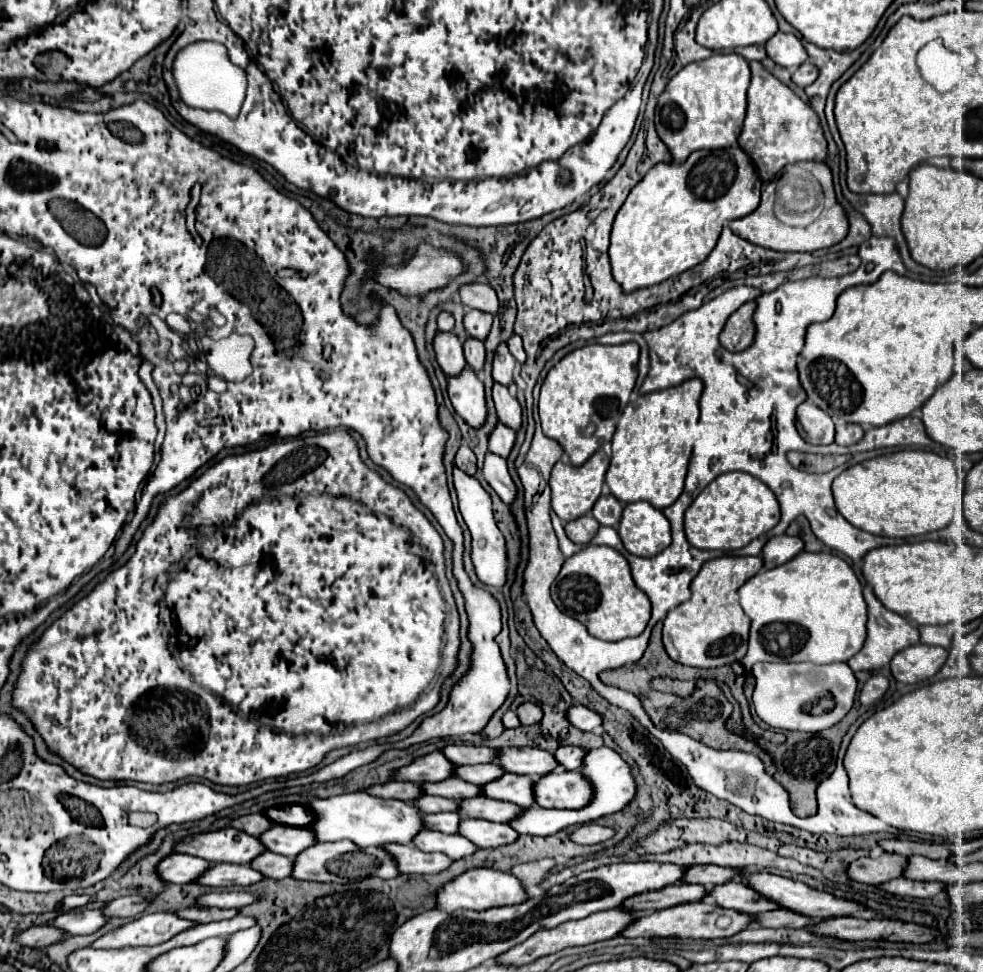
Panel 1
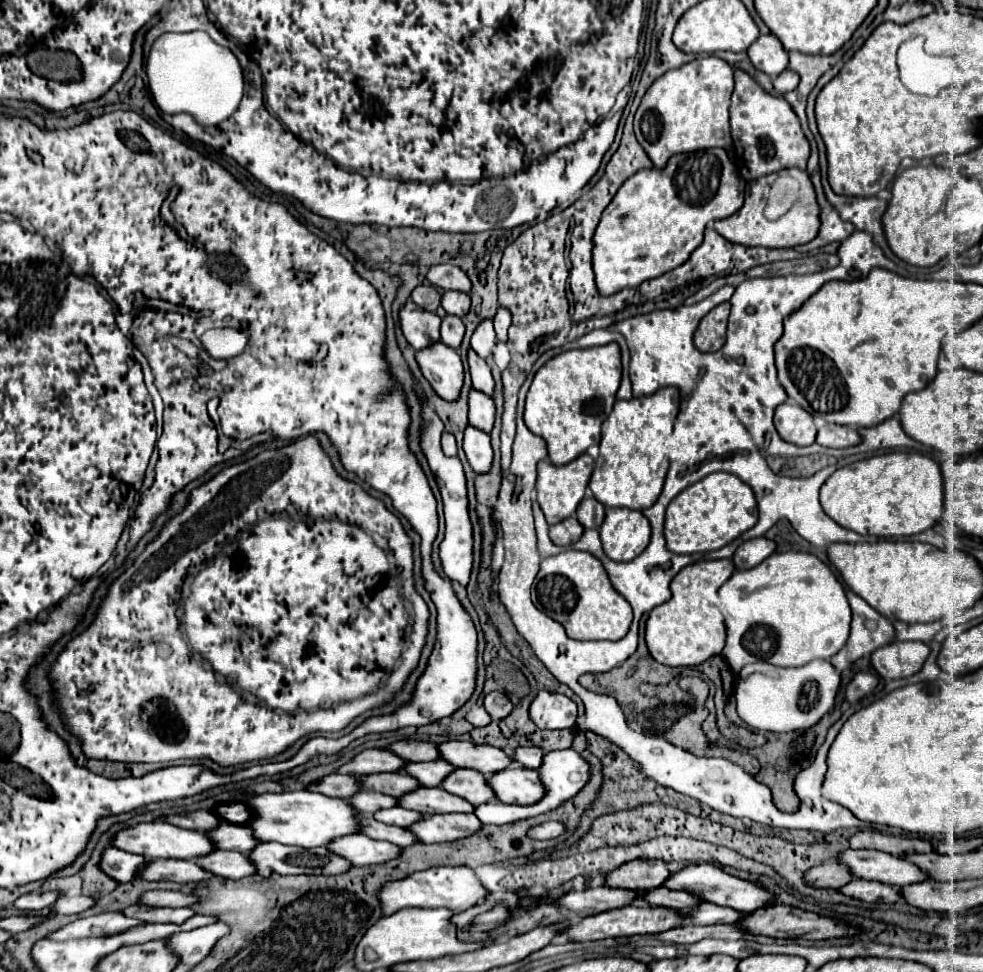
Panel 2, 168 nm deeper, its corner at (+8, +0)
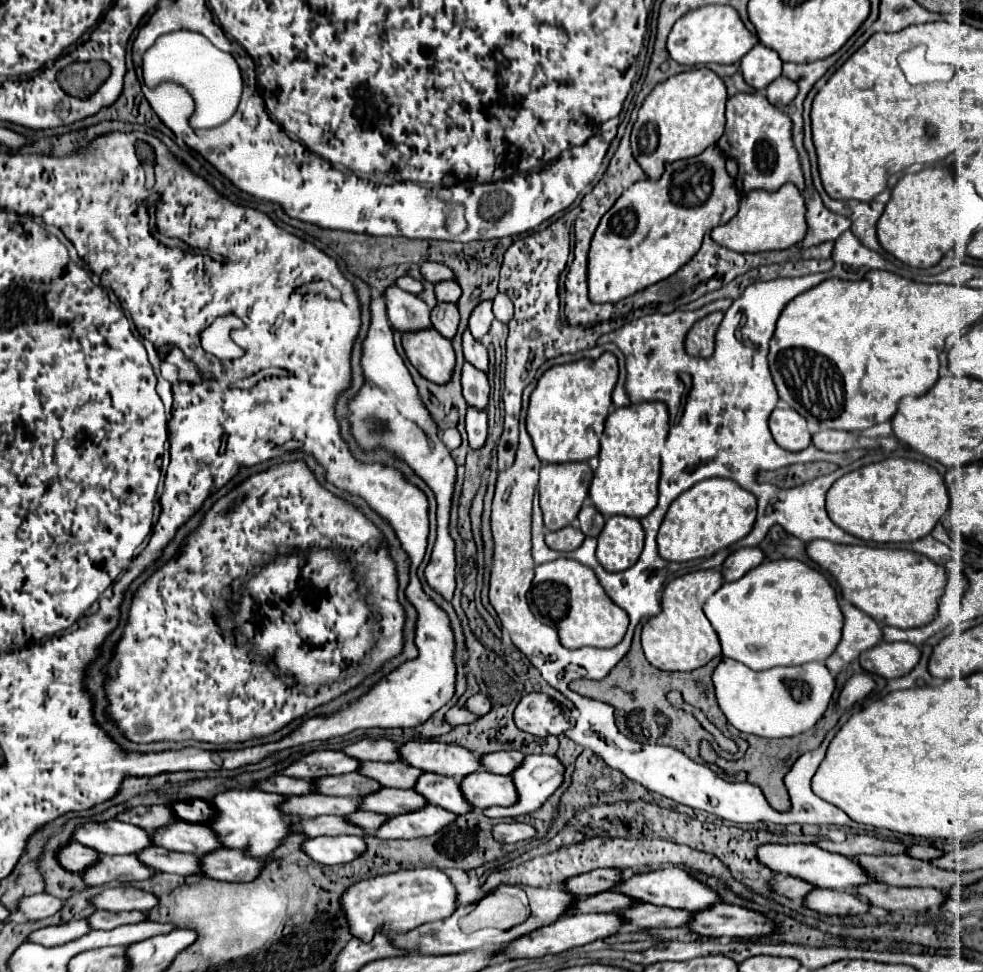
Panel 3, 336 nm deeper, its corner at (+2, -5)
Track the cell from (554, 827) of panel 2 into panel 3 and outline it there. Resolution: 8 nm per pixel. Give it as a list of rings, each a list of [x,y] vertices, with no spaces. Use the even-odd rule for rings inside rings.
[[[497,823],[493,825],[493,837],[499,843],[517,843],[535,837],[535,829],[525,823]]]

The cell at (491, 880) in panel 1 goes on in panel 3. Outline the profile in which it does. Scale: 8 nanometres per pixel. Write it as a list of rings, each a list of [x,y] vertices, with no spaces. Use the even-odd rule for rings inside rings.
[[[435,867],[403,869],[387,875],[377,875],[351,885],[341,895],[341,909],[353,937],[371,941],[377,931],[395,935],[407,933],[423,923],[449,917],[457,907],[457,893],[445,873]]]

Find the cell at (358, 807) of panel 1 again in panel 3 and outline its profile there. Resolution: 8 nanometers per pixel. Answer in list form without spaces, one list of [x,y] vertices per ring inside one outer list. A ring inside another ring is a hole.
[[[229,789],[223,793],[217,793],[209,803],[213,805],[215,817],[211,821],[207,821],[205,825],[211,825],[211,831],[215,831],[219,843],[223,843],[225,849],[237,849],[237,851],[249,851],[255,855],[269,855],[283,837],[287,837],[291,833],[289,829],[289,821],[279,805],[285,801],[283,795],[277,793],[265,793],[265,791],[257,791],[257,789]]]

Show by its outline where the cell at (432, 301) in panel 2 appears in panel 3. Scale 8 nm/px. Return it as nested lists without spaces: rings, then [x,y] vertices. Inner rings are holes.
[[[407,275],[399,277],[399,279],[395,281],[395,285],[397,285],[397,287],[401,287],[403,291],[409,291],[409,293],[415,293],[415,295],[419,295],[419,293],[423,291],[423,285],[421,285],[417,279],[407,277]]]

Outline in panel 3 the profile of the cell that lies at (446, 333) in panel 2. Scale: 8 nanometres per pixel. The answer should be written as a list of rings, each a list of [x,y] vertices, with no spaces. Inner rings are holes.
[[[437,301],[437,305],[431,309],[431,323],[433,327],[447,339],[453,339],[457,325],[459,325],[459,311],[455,303],[443,303]]]

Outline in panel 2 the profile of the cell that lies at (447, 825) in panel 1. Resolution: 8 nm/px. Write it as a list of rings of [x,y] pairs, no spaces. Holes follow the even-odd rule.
[[[389,808],[389,810],[379,810],[375,814],[377,822],[391,824],[391,826],[403,826],[403,828],[413,826],[413,822],[419,822],[419,818],[423,818],[421,812],[405,810],[405,808]]]

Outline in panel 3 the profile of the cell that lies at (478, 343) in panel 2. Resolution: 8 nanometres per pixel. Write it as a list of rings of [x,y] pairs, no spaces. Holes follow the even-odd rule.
[[[483,301],[475,307],[475,311],[469,317],[469,329],[475,339],[481,341],[481,337],[489,331],[493,321],[493,311],[491,311],[491,301]]]

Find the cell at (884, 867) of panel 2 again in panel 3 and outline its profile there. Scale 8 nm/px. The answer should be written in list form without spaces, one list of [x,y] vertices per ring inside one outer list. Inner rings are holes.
[[[763,843],[761,847],[757,847],[757,857],[759,863],[763,863],[767,869],[781,873],[781,875],[791,875],[791,877],[799,877],[807,883],[811,883],[813,887],[819,889],[835,889],[835,891],[843,891],[843,889],[853,889],[855,885],[863,885],[869,883],[871,879],[867,879],[867,875],[861,871],[861,867],[837,853],[829,853],[823,851],[815,845],[803,845],[803,843]]]

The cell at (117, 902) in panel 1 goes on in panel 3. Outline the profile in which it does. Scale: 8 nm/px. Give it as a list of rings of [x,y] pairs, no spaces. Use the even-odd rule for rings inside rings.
[[[35,893],[35,895],[21,897],[17,901],[17,911],[23,913],[23,917],[29,921],[49,917],[49,915],[57,913],[61,907],[63,907],[63,901],[49,893]]]

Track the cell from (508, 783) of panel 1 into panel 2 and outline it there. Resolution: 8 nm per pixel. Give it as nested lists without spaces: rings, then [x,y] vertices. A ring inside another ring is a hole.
[[[455,770],[441,786],[447,792],[473,802],[473,806],[479,806],[481,802],[491,802],[497,798],[493,794],[493,788],[489,786],[489,778],[485,778],[483,774],[477,774],[477,770]]]

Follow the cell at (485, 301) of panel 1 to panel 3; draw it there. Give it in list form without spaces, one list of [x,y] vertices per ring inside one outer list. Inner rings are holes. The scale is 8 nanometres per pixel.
[[[425,261],[421,263],[421,275],[423,279],[435,283],[435,281],[441,281],[441,279],[453,279],[453,273],[449,271],[447,265],[443,263],[433,263],[433,261]]]

